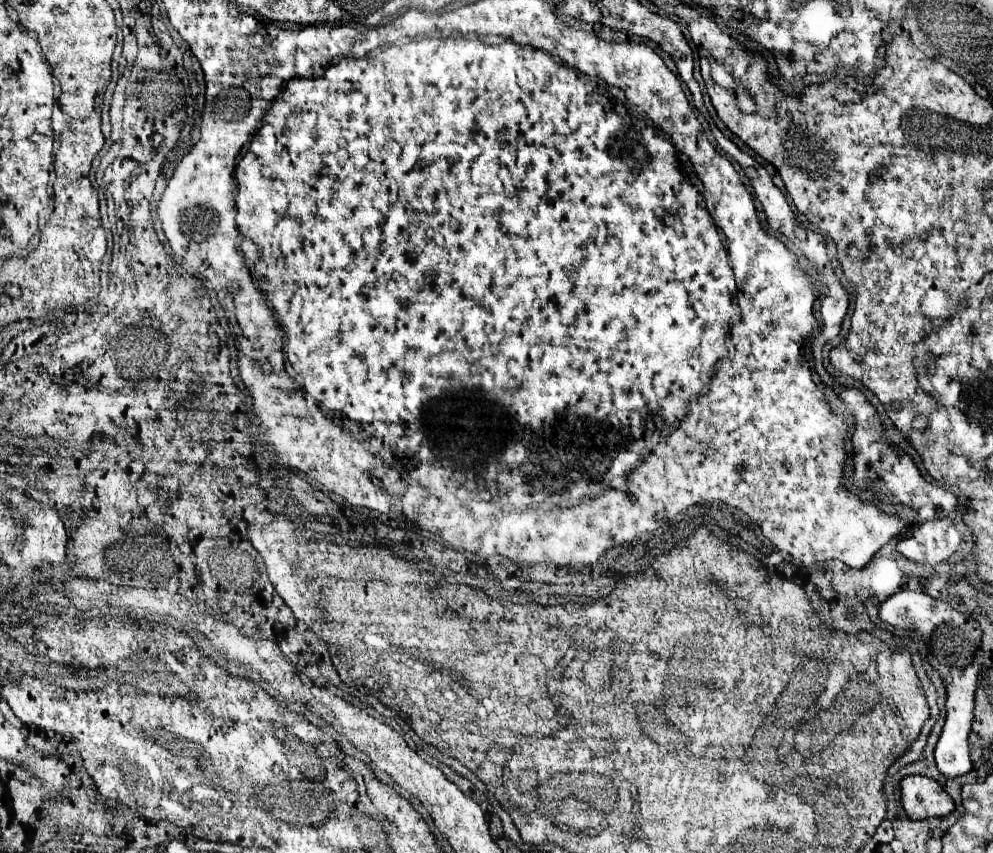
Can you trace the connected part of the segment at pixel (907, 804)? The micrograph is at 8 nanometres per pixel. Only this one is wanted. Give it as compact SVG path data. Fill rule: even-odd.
M908 775L900 781L902 807L910 819L946 817L954 811L952 797L938 781L924 775Z

